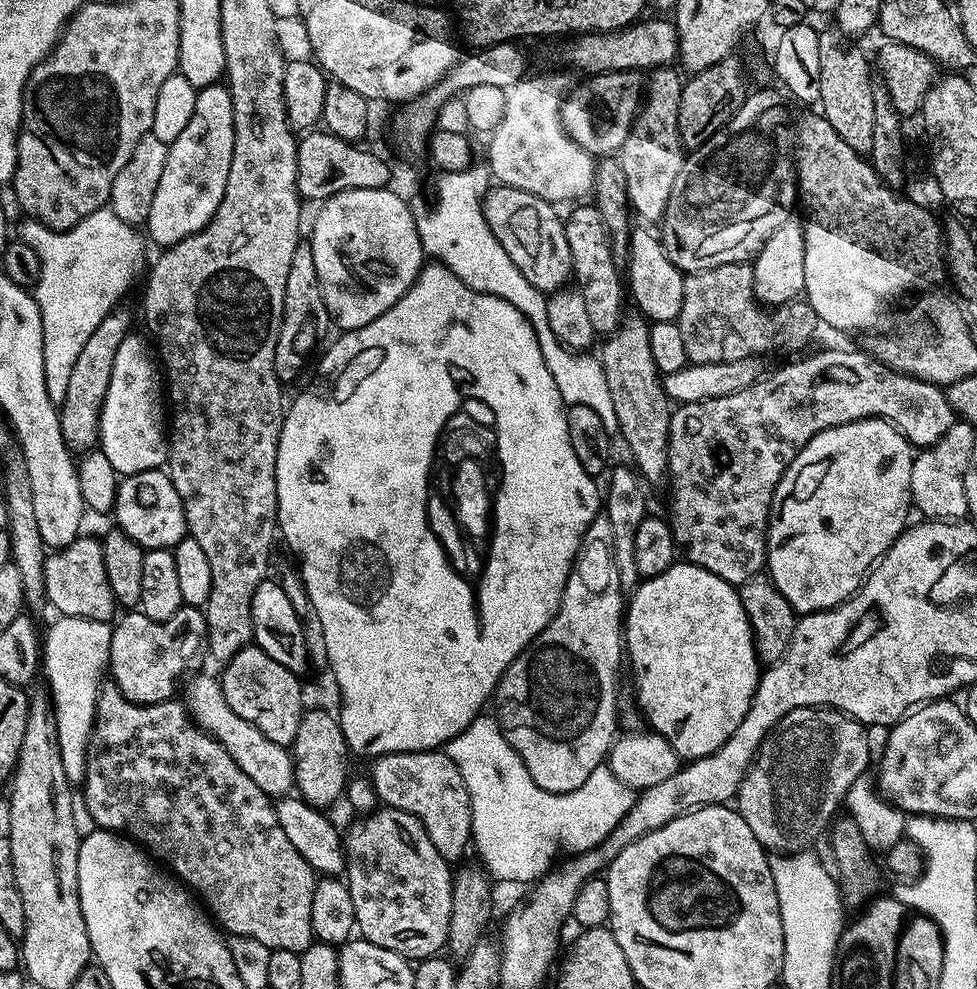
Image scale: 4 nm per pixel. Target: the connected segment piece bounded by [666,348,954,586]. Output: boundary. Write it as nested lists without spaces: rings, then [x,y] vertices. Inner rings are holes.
[[[840,348],[816,352],[757,379],[755,384],[738,390],[738,394],[682,404],[671,413],[666,473],[667,479],[672,479],[670,529],[672,541],[687,563],[702,566],[702,570],[718,574],[718,578],[733,586],[745,584],[765,567],[772,495],[790,462],[814,434],[855,420],[885,420],[921,450],[938,443],[950,430],[954,413],[941,385],[896,372],[864,352],[843,352]]]

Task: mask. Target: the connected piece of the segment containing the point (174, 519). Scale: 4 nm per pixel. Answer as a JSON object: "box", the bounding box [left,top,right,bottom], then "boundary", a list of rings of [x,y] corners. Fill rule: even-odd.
{"box":[112,469,187,550],"boundary":[[[152,469],[123,477],[117,483],[112,514],[113,517],[116,516],[117,527],[146,550],[149,548],[174,548],[187,533],[181,499],[174,489],[172,480],[161,469]]]}

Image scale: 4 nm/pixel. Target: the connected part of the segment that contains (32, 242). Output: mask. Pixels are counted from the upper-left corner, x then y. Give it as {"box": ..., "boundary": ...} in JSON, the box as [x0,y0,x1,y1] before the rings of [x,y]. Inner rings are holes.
{"box":[19,206,140,406],"boundary":[[[108,206],[94,210],[94,214],[82,218],[67,230],[49,230],[34,218],[24,218],[21,221],[19,243],[30,246],[40,263],[40,276],[34,285],[34,295],[40,308],[44,339],[42,370],[46,378],[46,394],[52,404],[60,406],[66,398],[70,372],[82,346],[98,328],[98,324],[121,303],[120,295],[131,286],[132,279],[136,276],[136,263],[140,260],[140,236],[136,233],[139,231],[133,225],[122,222]]]}

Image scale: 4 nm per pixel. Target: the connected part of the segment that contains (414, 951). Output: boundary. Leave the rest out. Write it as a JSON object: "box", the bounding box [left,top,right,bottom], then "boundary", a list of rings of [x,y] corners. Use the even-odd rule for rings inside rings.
{"box":[342,806,454,962],"boundary":[[[380,806],[368,814],[365,820],[354,821],[348,832],[346,828],[342,839],[346,883],[350,898],[354,898],[354,914],[359,935],[374,942],[374,946],[386,946],[386,950],[394,950],[412,962],[437,955],[447,942],[454,872],[449,861],[444,860],[442,854],[438,854],[434,842],[430,842],[430,834],[426,834],[422,822],[418,822],[418,818],[414,818],[414,814],[409,812]]]}

